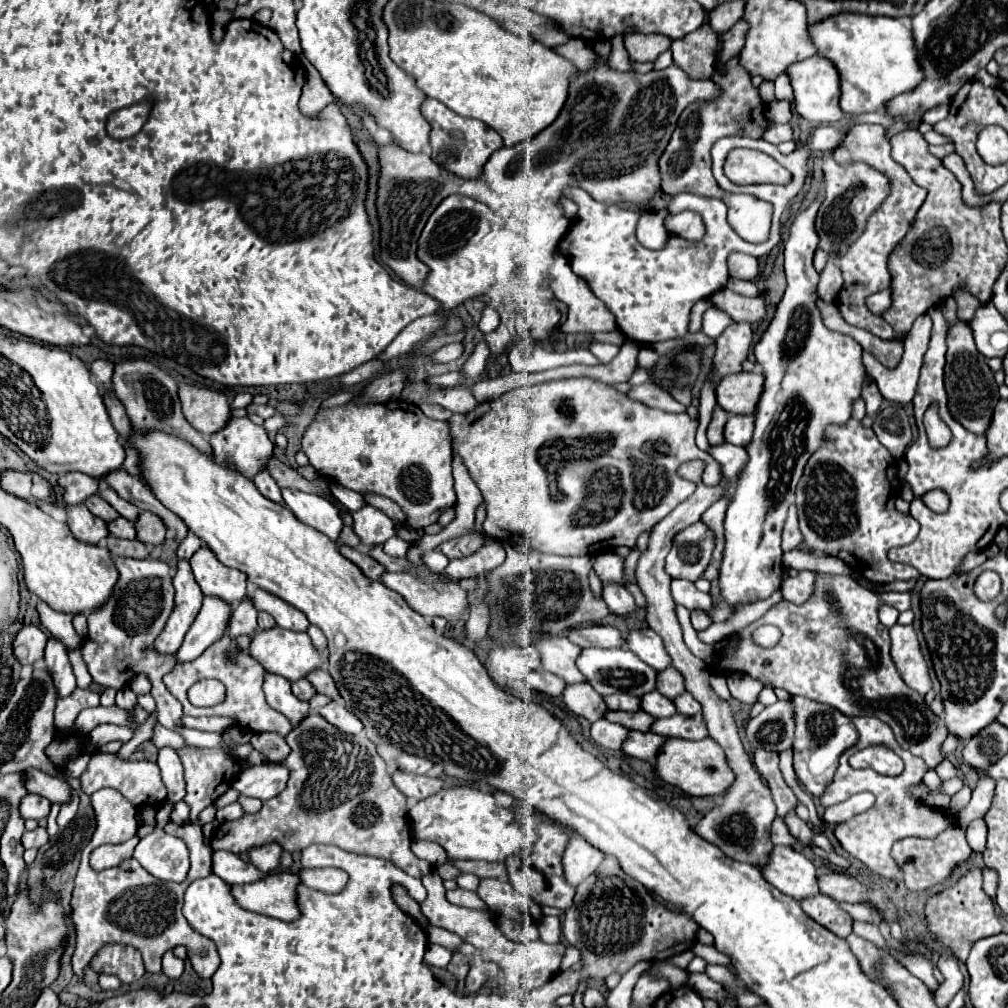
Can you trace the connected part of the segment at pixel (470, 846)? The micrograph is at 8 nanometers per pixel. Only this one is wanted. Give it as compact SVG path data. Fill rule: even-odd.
M456 785L438 791L436 795L418 801L408 811L410 829L416 839L436 841L448 853L448 859L482 859L502 863L506 857L514 855L522 845L534 843L534 829L522 831L514 821L510 809L498 807L490 793L484 793L472 785Z

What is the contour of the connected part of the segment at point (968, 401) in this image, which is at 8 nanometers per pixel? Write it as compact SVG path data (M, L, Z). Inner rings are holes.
M944 301L940 311L950 321L950 337L948 337L948 353L946 353L946 393L948 393L948 409L952 417L970 433L984 435L990 421L994 407L1000 399L998 385L994 381L994 373L990 371L986 357L982 357L974 345L974 337L970 337L970 327L966 321L956 317L956 301Z

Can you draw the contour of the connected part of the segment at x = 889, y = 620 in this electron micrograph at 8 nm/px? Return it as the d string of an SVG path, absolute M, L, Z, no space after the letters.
M882 605L878 609L878 619L880 619L880 623L884 627L892 627L898 621L898 615L900 615L900 611L894 609L894 607L890 607L890 605Z

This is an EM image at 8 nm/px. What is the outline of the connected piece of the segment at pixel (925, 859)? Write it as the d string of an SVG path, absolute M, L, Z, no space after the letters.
M954 825L954 827L946 829L946 833L940 833L934 841L926 841L926 839L918 839L918 837L900 839L892 847L892 855L894 855L896 863L900 865L900 869L904 871L906 887L912 891L926 891L926 889L932 889L940 883L944 883L958 865L962 865L964 861L970 859L972 849L966 843L964 827Z

